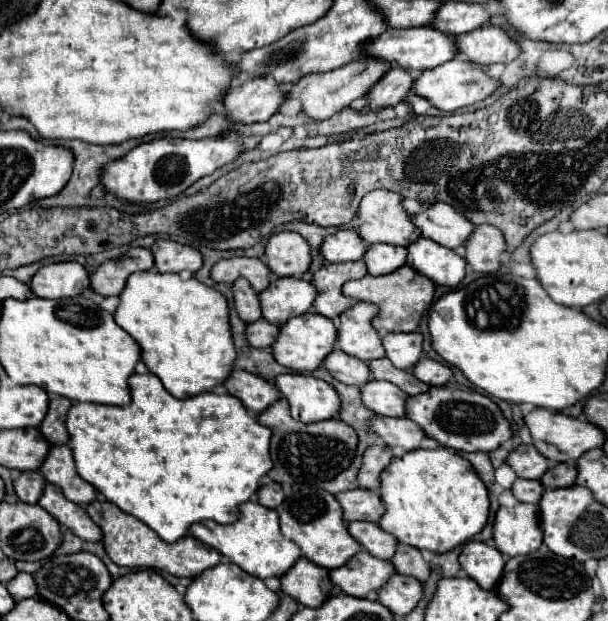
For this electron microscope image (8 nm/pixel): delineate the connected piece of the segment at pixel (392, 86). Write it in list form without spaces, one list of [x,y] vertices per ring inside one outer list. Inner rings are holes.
[[[390,68],[386,72],[386,76],[370,88],[370,92],[368,92],[370,100],[364,106],[364,110],[396,106],[412,90],[414,78],[418,78],[418,72],[402,72],[402,68]]]

